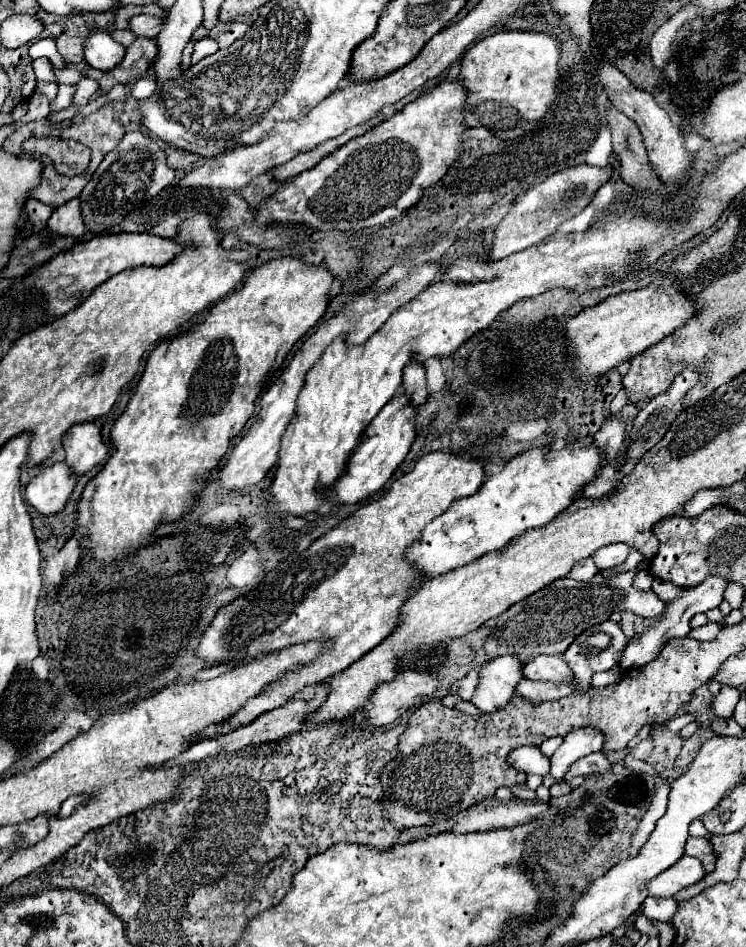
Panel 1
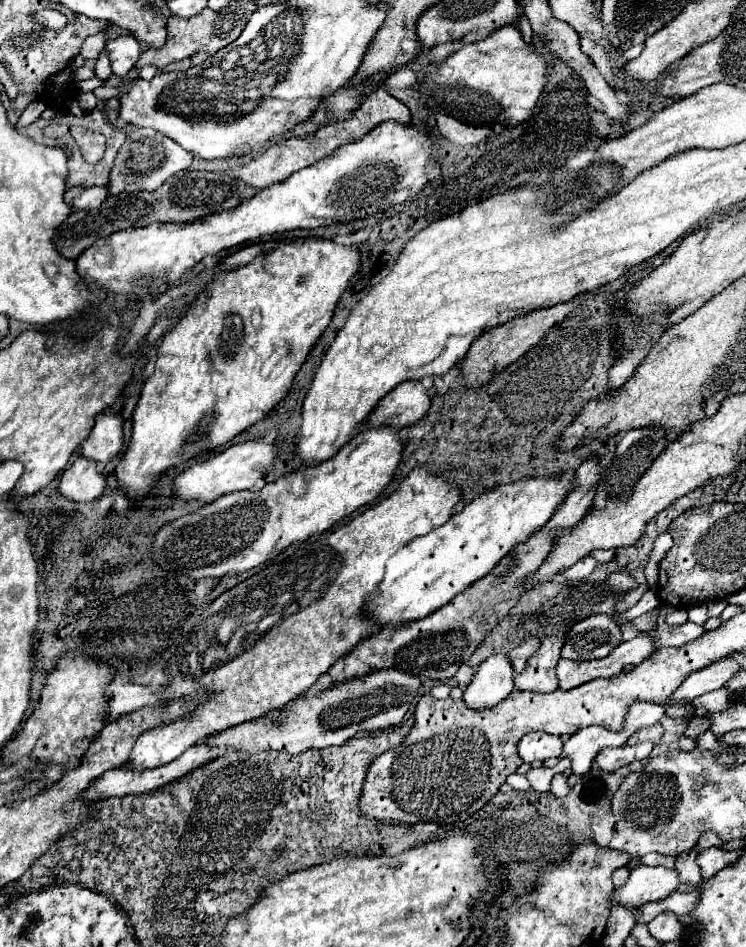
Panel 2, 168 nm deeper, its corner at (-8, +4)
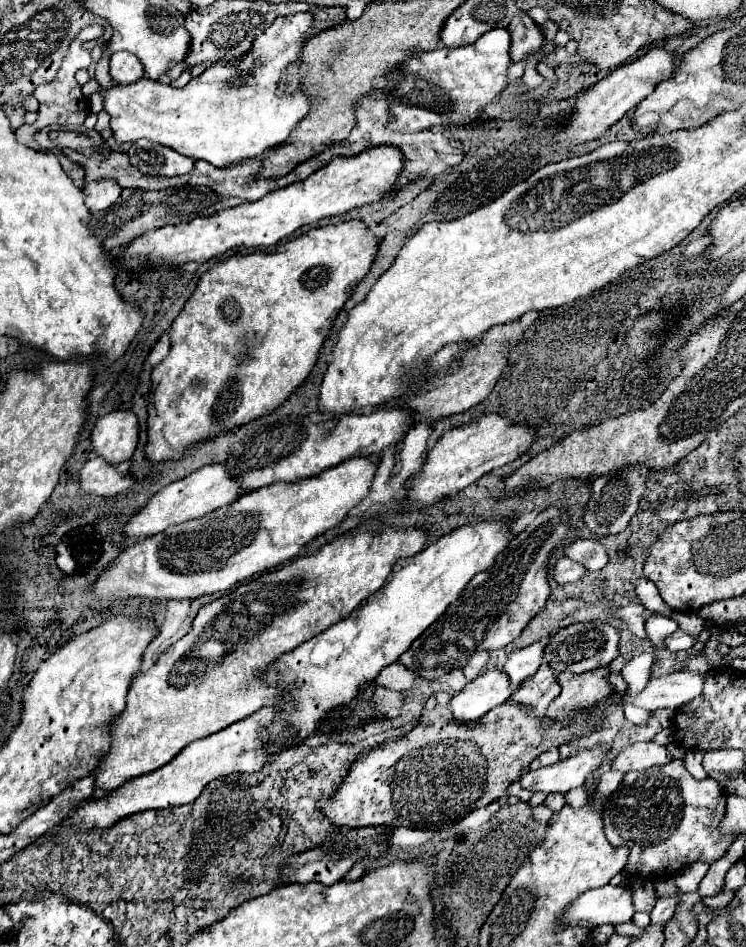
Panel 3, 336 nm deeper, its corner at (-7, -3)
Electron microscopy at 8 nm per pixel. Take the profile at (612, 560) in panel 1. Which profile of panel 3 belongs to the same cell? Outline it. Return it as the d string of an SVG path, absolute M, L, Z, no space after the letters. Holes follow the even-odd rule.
M578 538L578 540L568 542L564 548L564 556L586 566L586 570L602 570L608 562L604 546L594 538L590 538L590 540Z

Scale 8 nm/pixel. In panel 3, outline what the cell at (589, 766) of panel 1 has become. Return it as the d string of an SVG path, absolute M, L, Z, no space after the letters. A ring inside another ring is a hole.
M640 742L622 750L612 762L612 768L626 774L630 770L646 770L650 766L660 766L666 762L672 762L672 756L664 746L658 746L654 742Z

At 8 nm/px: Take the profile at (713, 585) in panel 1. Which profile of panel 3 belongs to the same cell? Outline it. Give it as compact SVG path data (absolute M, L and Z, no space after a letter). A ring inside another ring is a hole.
M598 668L584 674L562 672L558 674L558 682L562 686L560 696L548 706L548 720L566 720L578 710L594 708L598 702L606 700L612 692L608 678L608 668Z

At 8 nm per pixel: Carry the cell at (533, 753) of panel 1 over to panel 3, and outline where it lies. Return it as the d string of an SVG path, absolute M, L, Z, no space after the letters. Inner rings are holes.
M558 748L546 750L546 752L542 752L538 758L534 758L534 762L530 764L530 770L538 770L538 768L550 766L550 764L554 764L554 762L558 762Z

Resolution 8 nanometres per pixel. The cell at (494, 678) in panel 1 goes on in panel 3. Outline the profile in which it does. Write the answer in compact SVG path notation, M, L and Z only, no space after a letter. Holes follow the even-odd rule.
M488 670L452 696L450 710L458 722L472 722L504 704L510 696L512 686L506 672Z

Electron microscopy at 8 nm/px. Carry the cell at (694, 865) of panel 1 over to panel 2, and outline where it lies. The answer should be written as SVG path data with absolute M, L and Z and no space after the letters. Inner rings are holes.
M637 867L631 871L627 883L615 889L611 901L619 901L627 907L641 907L649 901L661 901L675 893L679 887L677 869L667 867Z

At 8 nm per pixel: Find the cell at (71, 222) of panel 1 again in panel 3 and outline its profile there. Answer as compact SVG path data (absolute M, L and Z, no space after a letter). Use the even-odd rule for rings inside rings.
M98 180L98 182L88 182L82 192L86 198L86 206L92 212L98 212L112 206L118 200L122 188L114 180Z

